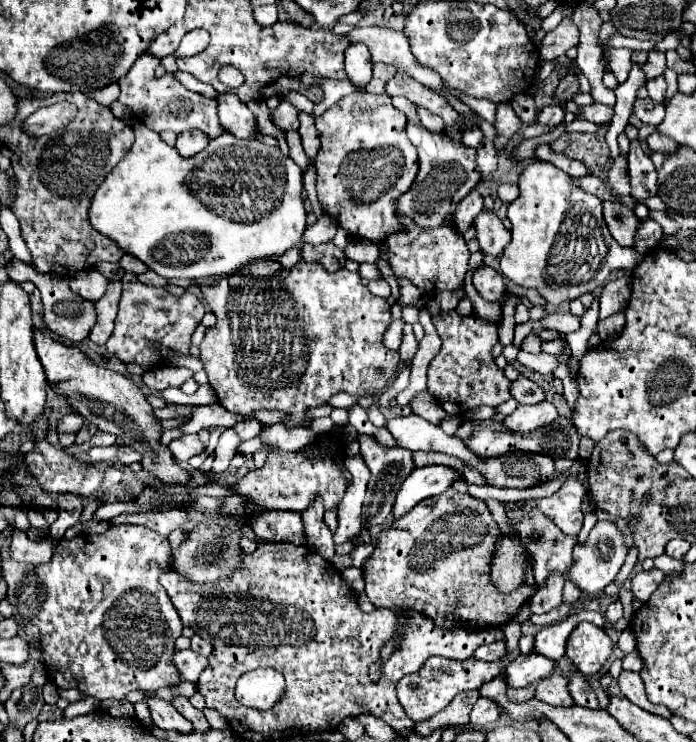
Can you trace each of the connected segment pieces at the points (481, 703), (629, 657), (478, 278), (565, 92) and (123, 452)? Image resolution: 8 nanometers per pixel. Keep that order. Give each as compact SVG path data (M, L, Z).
M478 700L470 712L470 724L474 726L488 726L500 718L498 704L490 704L490 700Z
M632 652L632 654L626 654L626 658L622 660L622 668L624 670L634 670L634 672L640 672L642 670L642 658L638 652Z
M482 266L474 272L472 284L478 290L478 294L490 302L498 302L502 298L502 290L506 290L502 274L496 272L494 268L488 268L488 266Z
M570 74L564 80L560 80L560 84L556 88L556 94L560 96L560 104L566 102L566 100L570 100L578 90L580 90L580 84L578 84L578 78L576 76Z
M122 446L116 456L118 456L118 462L124 464L124 466L128 466L128 464L132 464L132 462L138 462L138 460L136 460L136 458L138 458L138 452L132 450L130 446Z

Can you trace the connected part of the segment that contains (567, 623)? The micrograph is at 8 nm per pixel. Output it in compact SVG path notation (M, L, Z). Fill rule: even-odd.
M580 610L572 616L568 616L564 622L554 624L554 626L546 626L542 628L536 636L534 636L534 654L542 654L554 662L558 662L564 656L564 648L566 648L566 640L570 636L570 632L574 630L574 626L578 622L592 622L598 628L604 628L604 618L600 612L592 612L592 610Z

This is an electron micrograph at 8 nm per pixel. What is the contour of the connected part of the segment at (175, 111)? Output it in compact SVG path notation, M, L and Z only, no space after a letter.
M142 54L134 62L134 68L130 68L130 72L126 76L122 76L122 80L118 80L120 90L122 90L118 102L122 102L124 106L130 106L134 116L158 134L164 130L172 130L176 134L180 134L184 130L202 130L208 138L220 136L224 132L224 128L218 120L216 100L186 90L172 74L164 74L162 78L156 78L154 70L158 66L160 66L158 58Z

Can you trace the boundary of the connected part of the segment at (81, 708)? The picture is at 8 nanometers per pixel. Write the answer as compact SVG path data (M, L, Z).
M86 696L84 700L70 704L70 706L64 710L64 718L76 718L76 716L80 716L80 714L86 714L86 712L90 712L90 710L96 710L98 706L100 706L98 700L94 700L92 696Z

